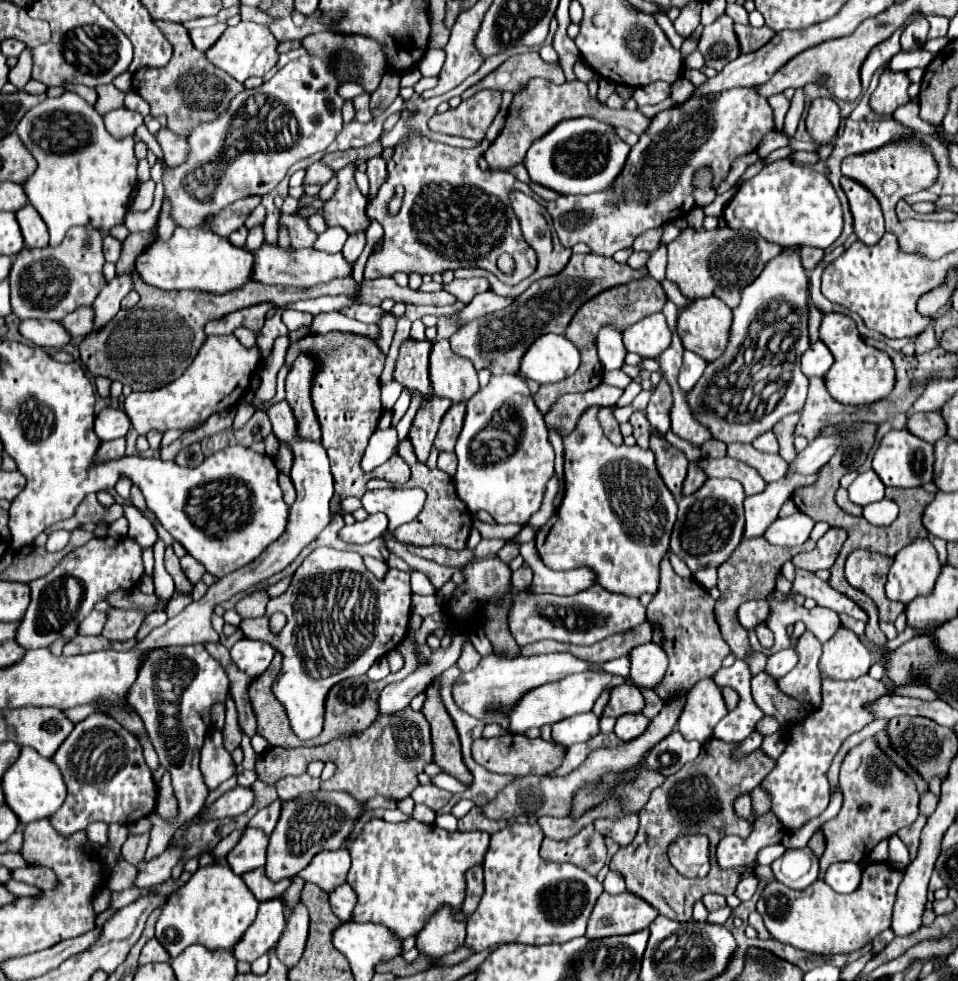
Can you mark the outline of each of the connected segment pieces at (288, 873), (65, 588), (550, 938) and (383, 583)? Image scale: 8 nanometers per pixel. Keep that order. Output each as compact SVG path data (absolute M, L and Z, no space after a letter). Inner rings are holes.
M312 791L282 801L280 819L270 835L266 875L270 881L296 877L320 851L336 851L344 845L354 829L356 819L364 813L364 803L342 791Z
M102 537L102 539L92 539L86 545L74 549L72 553L68 553L48 575L34 579L30 583L32 589L32 601L30 607L16 631L16 641L18 645L22 645L24 649L38 649L38 647L48 647L52 645L56 639L70 639L74 635L78 635L78 627L80 623L94 611L94 605L98 601L108 599L110 593L120 591L120 589L134 589L140 581L144 573L144 565L142 565L142 547L132 541L130 537L122 537L122 539L112 539L112 537Z
M514 823L502 831L490 835L490 849L484 857L484 895L478 909L468 919L468 933L464 947L480 953L484 949L500 947L504 943L564 943L586 933L586 921L596 905L596 899L602 893L602 883L596 877L588 875L584 869L570 863L548 863L540 857L540 843L544 835L536 823Z
M330 547L314 549L302 565L296 569L290 587L276 599L270 599L266 615L258 619L244 619L240 623L242 633L248 639L260 639L270 643L274 649L284 653L284 665L280 677L274 683L274 695L286 707L290 725L300 739L312 739L322 733L324 711L326 711L326 693L338 683L348 677L360 677L370 669L370 665L386 655L388 651L396 649L396 645L406 637L408 619L410 619L410 573L388 569L384 579L372 575L362 557L352 551L338 551ZM274 613L286 615L286 625L280 633L270 631L270 617Z

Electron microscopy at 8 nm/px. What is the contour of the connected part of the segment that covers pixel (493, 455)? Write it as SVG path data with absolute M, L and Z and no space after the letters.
M502 373L490 377L486 387L480 387L474 397L466 401L468 413L464 419L464 429L456 443L458 471L454 475L456 495L466 503L470 511L488 511L496 523L528 523L528 519L540 509L544 487L554 475L554 451L548 441L548 429L544 415L534 405L526 379L518 373Z

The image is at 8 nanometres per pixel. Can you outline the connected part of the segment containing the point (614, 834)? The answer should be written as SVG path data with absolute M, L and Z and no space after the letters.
M628 815L624 819L596 819L594 829L604 837L614 839L618 845L628 845L638 829L638 815Z

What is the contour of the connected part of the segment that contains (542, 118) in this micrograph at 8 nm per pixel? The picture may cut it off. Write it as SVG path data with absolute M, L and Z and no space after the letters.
M530 79L524 89L514 93L514 99L512 99L510 109L508 109L506 125L500 131L500 135L496 137L496 141L490 145L490 149L484 153L484 159L488 163L488 171L508 171L510 167L522 163L526 157L526 151L530 149L530 145L534 141L542 139L558 123L562 123L566 119L574 119L574 117L592 117L592 119L608 123L610 127L626 127L636 135L640 135L650 121L640 111L608 109L606 105L592 99L588 93L588 85L578 81L578 79L566 81L562 85L556 85L556 83L546 81L546 79Z

